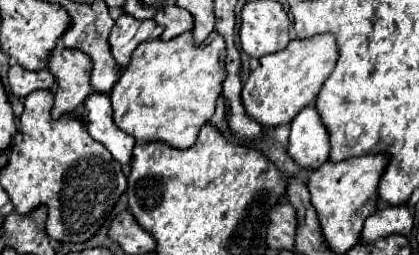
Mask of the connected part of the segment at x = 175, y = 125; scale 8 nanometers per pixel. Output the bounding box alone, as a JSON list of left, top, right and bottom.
[110,33,224,149]

